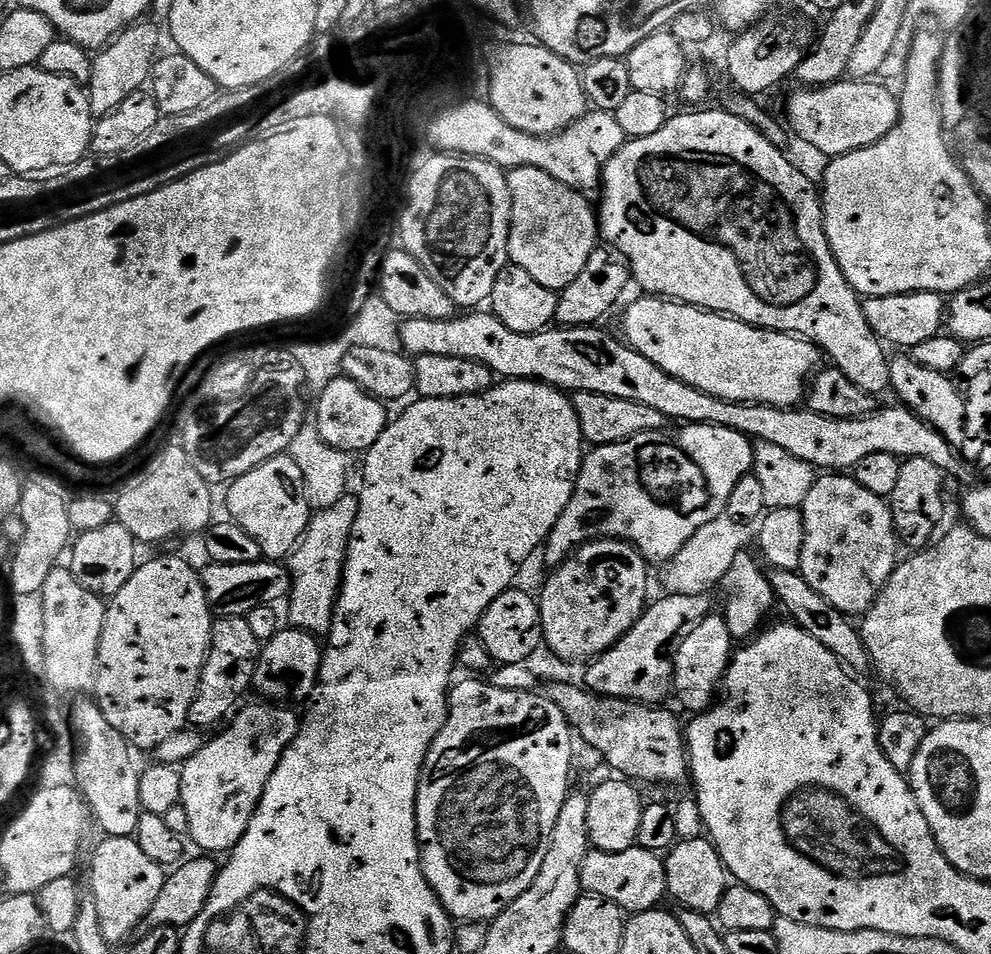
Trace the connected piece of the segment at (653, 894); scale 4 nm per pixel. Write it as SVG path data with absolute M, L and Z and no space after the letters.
M642 847L622 850L621 852L597 852L589 851L586 862L582 862L582 874L580 875L580 887L587 895L604 896L610 902L624 909L625 913L650 912L657 907L660 899L665 899L668 891L666 882L666 870L664 860L659 855Z

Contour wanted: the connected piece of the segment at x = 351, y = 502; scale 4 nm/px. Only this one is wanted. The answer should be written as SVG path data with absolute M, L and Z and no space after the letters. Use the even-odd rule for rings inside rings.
M345 494L334 506L311 513L308 529L286 560L287 570L292 576L292 590L286 601L286 620L291 627L313 634L326 634L330 630L336 613L336 600L340 597L340 583L344 581L350 534L359 509L359 499L355 495Z

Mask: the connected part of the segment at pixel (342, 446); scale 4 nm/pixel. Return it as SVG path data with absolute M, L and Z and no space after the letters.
M343 374L336 376L319 392L317 400L320 401L316 404L314 425L326 443L347 454L367 453L368 449L374 446L374 442L378 442L378 438L390 423L385 401L378 400L366 390L362 390L358 382Z

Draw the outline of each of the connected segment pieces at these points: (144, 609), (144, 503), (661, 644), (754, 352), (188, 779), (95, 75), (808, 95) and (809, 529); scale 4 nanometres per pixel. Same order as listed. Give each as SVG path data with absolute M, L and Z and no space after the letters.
M160 556L157 560L148 560L137 567L136 573L118 590L116 595L107 601L104 614L104 625L102 626L102 638L98 650L98 667L96 668L96 687L94 689L95 699L100 705L102 714L106 714L106 722L118 730L127 738L133 749L148 748L155 750L170 734L178 734L188 724L188 711L196 697L196 688L200 685L200 675L204 669L204 660L208 657L208 647L212 641L212 621L214 609L206 598L204 584L200 581L200 572L192 569L180 556Z
M164 448L141 472L136 472L114 496L115 523L126 526L141 545L160 544L175 536L203 533L213 523L212 492L207 480L194 470L183 448Z
M694 594L661 595L660 600L653 599L645 607L638 622L629 632L618 641L610 650L596 657L587 665L588 673L582 679L583 687L598 696L609 696L615 700L634 700L638 704L663 705L667 696L673 695L672 679L674 678L674 662L676 651L681 640L686 638L708 616L713 615L714 608L707 595L695 596Z
M647 294L641 295L639 298L641 300L634 301L624 312L624 333L622 336L628 347L633 348L638 354L650 358L650 362L654 362L654 366L666 370L666 374L710 394L715 400L729 400L739 404L769 404L775 408L795 408L805 399L806 385L809 383L810 377L821 367L822 353L820 349L812 341L805 340L803 336L793 336L786 332L771 332L769 328L756 328L753 324L735 320L732 316L721 316L718 312L705 312L703 308L695 308L692 304L681 304L679 300L665 300L659 296Z
M276 702L259 703L245 703L231 717L230 723L223 729L225 732L214 740L209 739L204 748L198 750L198 754L194 754L194 758L185 760L180 768L180 777L182 778L180 804L186 810L186 818L190 818L188 836L191 843L195 847L197 844L201 853L224 852L223 854L228 854L236 847L242 834L246 834L246 830L250 826L250 818L254 818L254 810L258 810L258 802L262 802L262 794L266 790L266 782L270 782L270 774L274 774L282 754L300 733L301 717L295 716L288 709L291 707L281 706Z
M137 22L125 28L111 44L99 49L92 61L91 80L86 85L88 101L93 117L105 116L116 109L130 94L141 91L152 75L158 59L156 47L160 44L160 32L149 22Z
M845 78L834 84L804 86L788 100L786 124L797 132L812 148L817 148L824 158L845 156L848 152L869 148L878 143L900 117L900 101L884 82Z
M824 474L816 479L810 494L806 494L802 511L806 542L802 546L800 575L810 582L810 586L814 586L814 590L818 590L818 594L822 594L822 598L826 598L830 606L849 618L863 617L880 591L888 585L898 563L898 537L889 501L878 494L870 494L870 490L866 490L866 486L859 484L851 475Z

